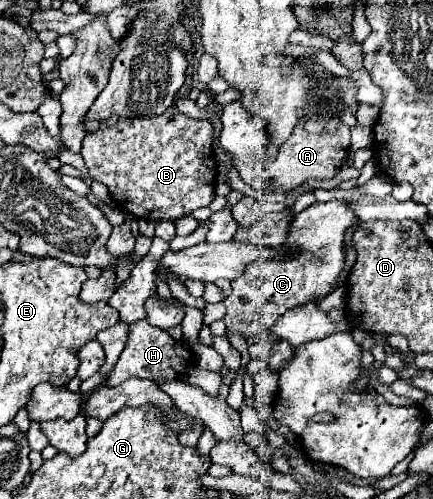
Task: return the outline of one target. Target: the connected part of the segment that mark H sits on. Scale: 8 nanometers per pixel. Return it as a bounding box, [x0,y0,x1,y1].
[107,319,193,385]

